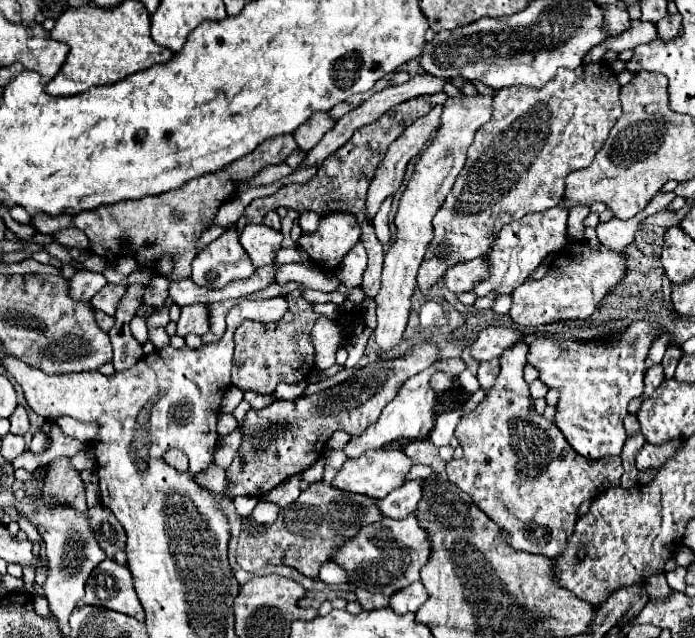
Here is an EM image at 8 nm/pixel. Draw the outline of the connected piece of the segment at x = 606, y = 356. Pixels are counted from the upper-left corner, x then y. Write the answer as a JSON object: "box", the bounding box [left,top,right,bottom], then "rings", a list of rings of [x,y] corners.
{"box":[528,315,660,459],"rings":[[[650,315],[646,321],[636,321],[624,333],[610,341],[564,341],[556,343],[550,337],[536,337],[530,345],[528,363],[540,367],[540,379],[548,387],[560,389],[558,429],[564,433],[570,447],[586,459],[602,459],[620,455],[626,441],[624,417],[628,403],[644,389],[644,359],[660,325]]]}

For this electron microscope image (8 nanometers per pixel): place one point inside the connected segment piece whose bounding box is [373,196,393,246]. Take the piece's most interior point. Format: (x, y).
(380, 221)

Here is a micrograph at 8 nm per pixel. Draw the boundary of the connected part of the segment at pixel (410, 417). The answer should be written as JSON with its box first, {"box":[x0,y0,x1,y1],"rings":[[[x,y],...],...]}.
{"box":[346,367,444,457],"rings":[[[428,367],[424,371],[420,371],[418,375],[410,377],[402,389],[398,391],[396,399],[392,403],[388,403],[380,415],[380,419],[376,423],[372,423],[360,437],[352,437],[350,443],[346,445],[346,455],[348,457],[358,457],[368,449],[380,449],[386,443],[394,441],[394,439],[426,439],[428,433],[434,427],[434,389],[430,387],[430,377],[436,371],[444,371],[444,369],[436,369],[436,367]]]}

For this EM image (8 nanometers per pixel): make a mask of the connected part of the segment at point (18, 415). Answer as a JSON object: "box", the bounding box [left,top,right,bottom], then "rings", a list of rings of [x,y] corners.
{"box":[8,407,30,435],"rings":[[[16,407],[14,413],[8,417],[8,421],[10,421],[10,433],[14,433],[14,435],[26,435],[30,429],[28,413],[24,407]]]}

